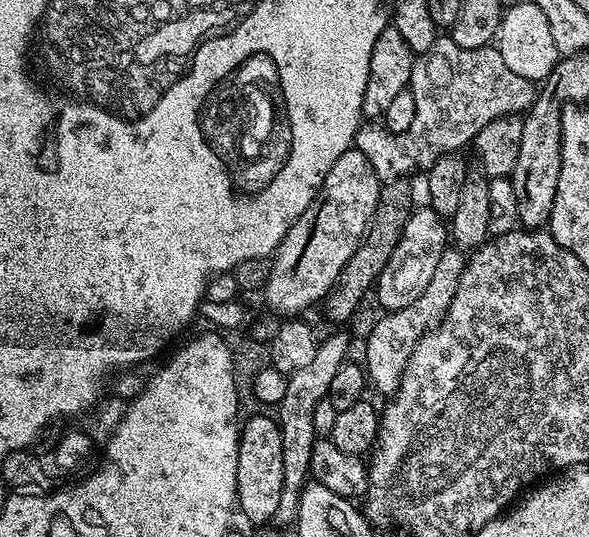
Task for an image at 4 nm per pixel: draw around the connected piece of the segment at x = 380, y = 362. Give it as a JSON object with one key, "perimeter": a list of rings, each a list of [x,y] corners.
{"perimeter":[[[455,246],[445,248],[442,259],[438,261],[438,266],[434,270],[434,275],[430,278],[426,290],[422,290],[420,297],[402,310],[381,315],[374,330],[370,330],[370,338],[366,340],[366,354],[362,363],[371,387],[373,389],[376,387],[384,398],[391,397],[398,390],[402,374],[410,362],[410,354],[414,354],[418,342],[443,320],[458,290],[458,282],[464,273],[465,263],[466,258],[461,249]]]}

